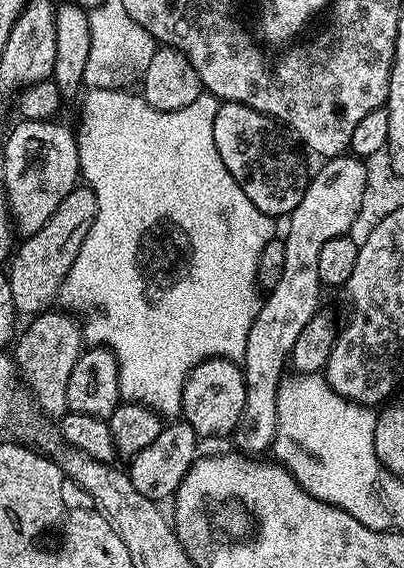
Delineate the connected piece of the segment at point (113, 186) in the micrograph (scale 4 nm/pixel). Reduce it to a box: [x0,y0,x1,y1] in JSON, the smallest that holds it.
[58,92,274,416]

